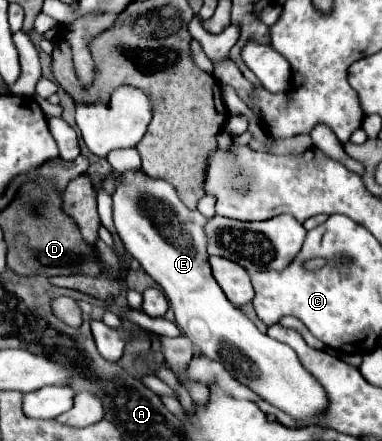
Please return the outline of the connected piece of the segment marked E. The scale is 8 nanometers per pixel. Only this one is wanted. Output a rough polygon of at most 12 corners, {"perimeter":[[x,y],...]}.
{"perimeter":[[123,173],[113,221],[181,331],[233,379],[311,425],[329,399],[295,351],[233,307],[207,219]]}

